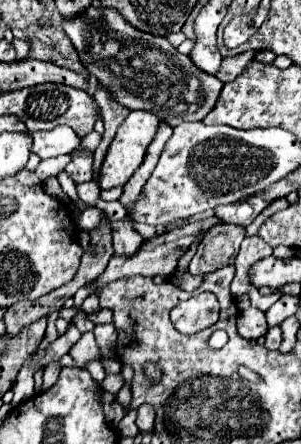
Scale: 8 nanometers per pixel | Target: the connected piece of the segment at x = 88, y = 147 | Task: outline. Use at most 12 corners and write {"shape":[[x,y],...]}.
{"shape":[[101,135],[82,138],[65,170],[75,184],[93,178],[91,157]]}

